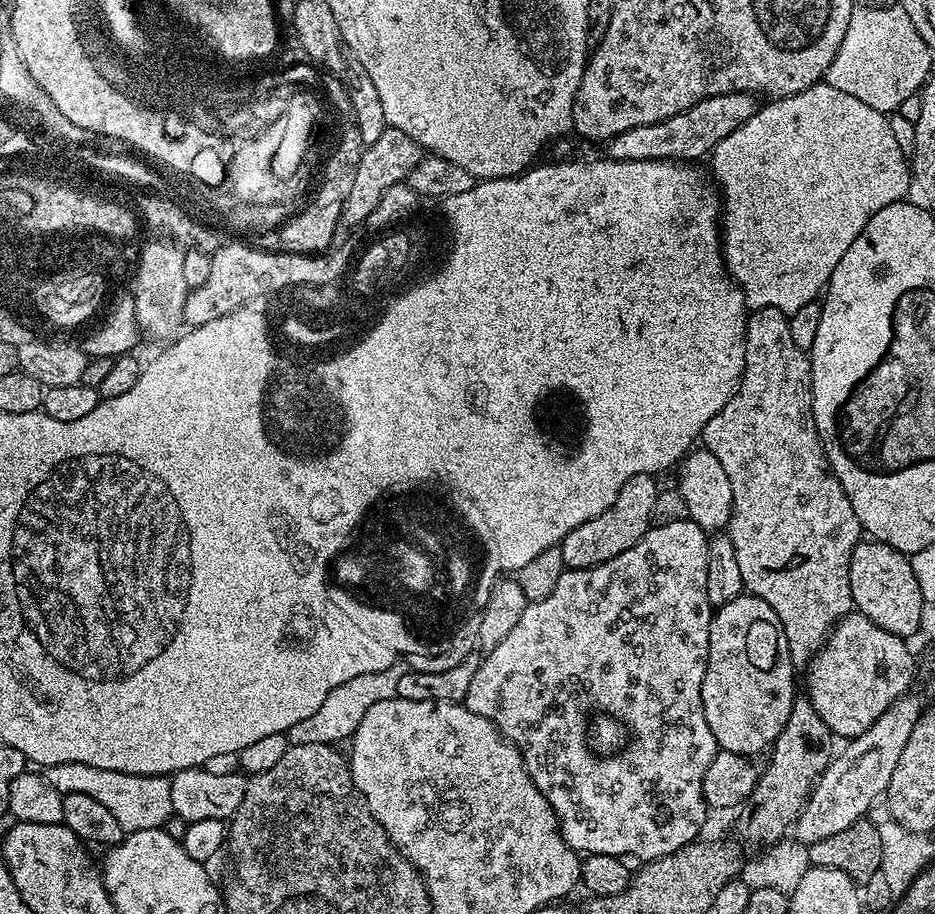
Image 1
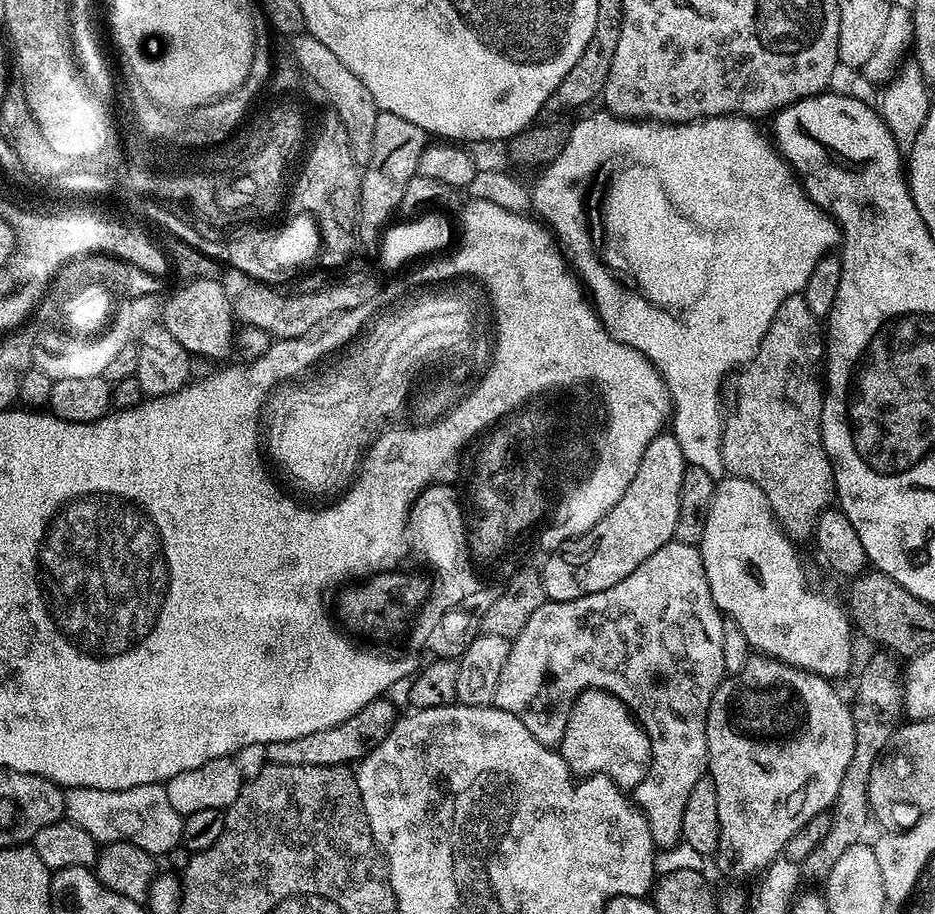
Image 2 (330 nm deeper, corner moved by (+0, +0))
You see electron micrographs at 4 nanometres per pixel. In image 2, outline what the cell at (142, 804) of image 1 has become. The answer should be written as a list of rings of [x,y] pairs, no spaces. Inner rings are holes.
[[[164,784],[134,786],[130,790],[94,790],[69,788],[64,793],[64,810],[69,821],[76,823],[90,834],[100,846],[114,842],[130,842],[142,846],[153,856],[163,857],[180,843],[184,817],[166,798]]]

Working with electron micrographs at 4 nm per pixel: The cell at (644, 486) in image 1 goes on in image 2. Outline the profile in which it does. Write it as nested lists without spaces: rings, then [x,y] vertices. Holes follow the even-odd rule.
[[[661,431],[653,437],[642,454],[642,462],[638,462],[638,470],[626,486],[622,498],[610,506],[610,510],[586,534],[573,536],[556,546],[552,552],[547,553],[544,568],[539,569],[544,587],[544,595],[548,600],[573,600],[582,598],[586,594],[598,594],[598,590],[610,590],[610,586],[618,586],[622,578],[630,578],[654,550],[666,546],[674,539],[678,526],[678,506],[682,494],[682,474],[686,461],[682,454],[682,446],[678,446],[676,437],[671,431]]]

